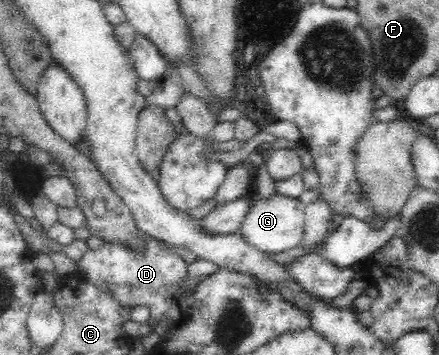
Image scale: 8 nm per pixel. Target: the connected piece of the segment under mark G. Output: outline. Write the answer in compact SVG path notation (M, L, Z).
M275 194L268 199L252 195L252 203L238 233L263 253L281 253L300 246L303 240L305 205L290 196Z

